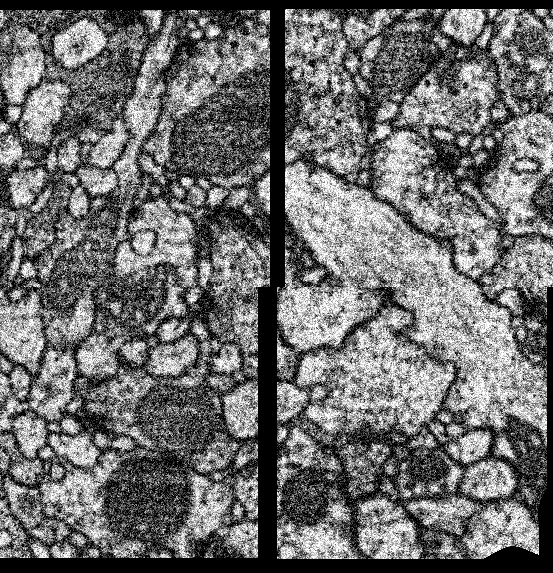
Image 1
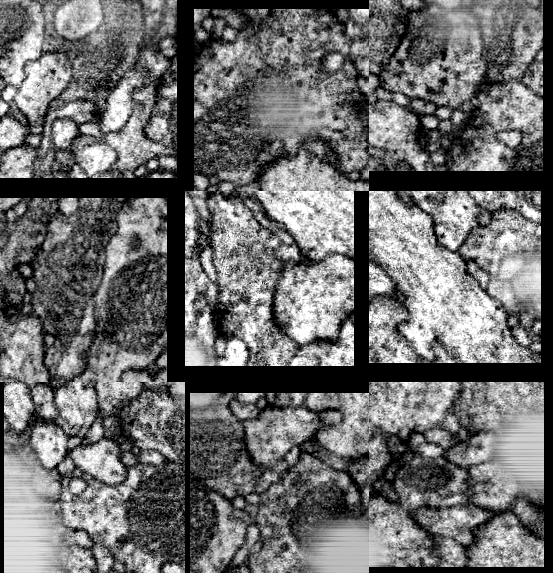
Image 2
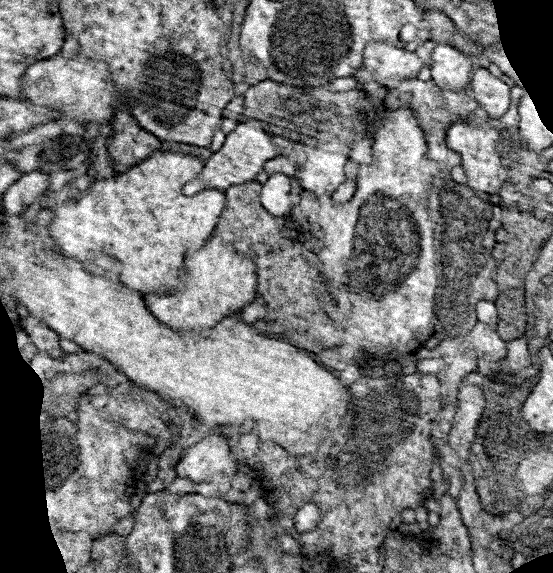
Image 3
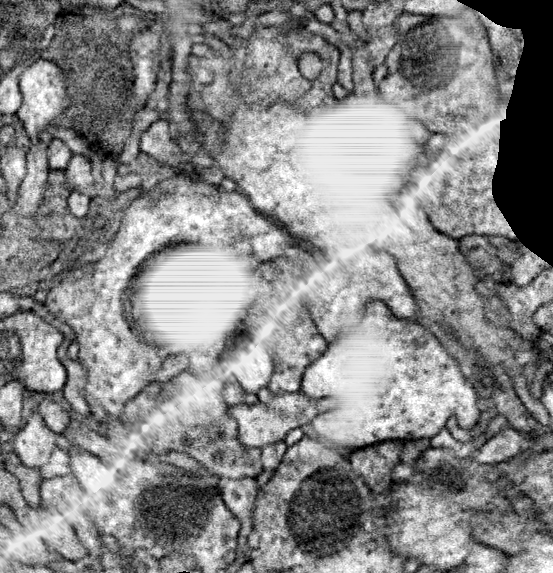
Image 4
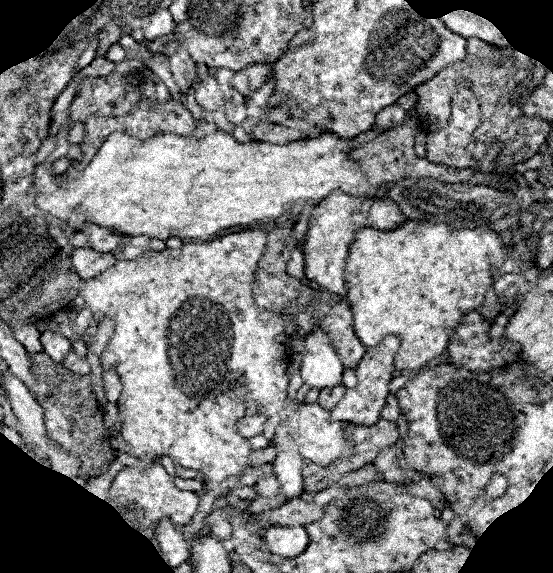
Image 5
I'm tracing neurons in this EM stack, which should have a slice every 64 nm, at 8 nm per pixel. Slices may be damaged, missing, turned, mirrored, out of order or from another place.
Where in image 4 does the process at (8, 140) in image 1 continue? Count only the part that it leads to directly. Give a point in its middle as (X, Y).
(13, 163)

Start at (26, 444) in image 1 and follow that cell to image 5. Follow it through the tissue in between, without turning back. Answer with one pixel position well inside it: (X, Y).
(213, 566)

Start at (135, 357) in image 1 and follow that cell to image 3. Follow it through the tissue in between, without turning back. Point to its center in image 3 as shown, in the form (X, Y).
(361, 155)

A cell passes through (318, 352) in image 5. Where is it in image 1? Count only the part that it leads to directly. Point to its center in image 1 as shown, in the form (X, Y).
(228, 361)

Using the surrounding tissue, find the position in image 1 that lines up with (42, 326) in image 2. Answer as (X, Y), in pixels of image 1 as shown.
(41, 304)

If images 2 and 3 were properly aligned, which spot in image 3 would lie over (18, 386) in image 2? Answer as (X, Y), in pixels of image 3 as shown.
(494, 110)

